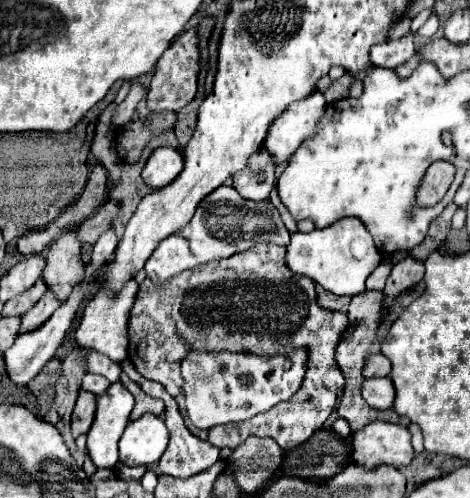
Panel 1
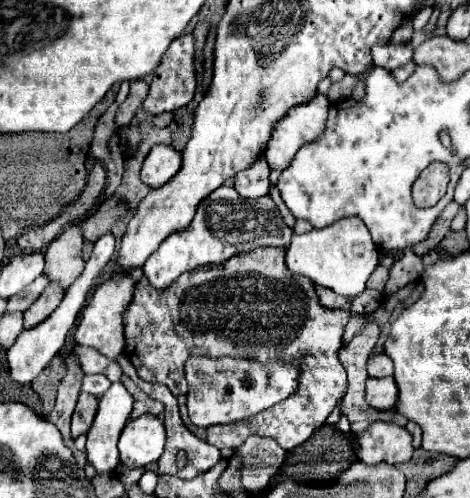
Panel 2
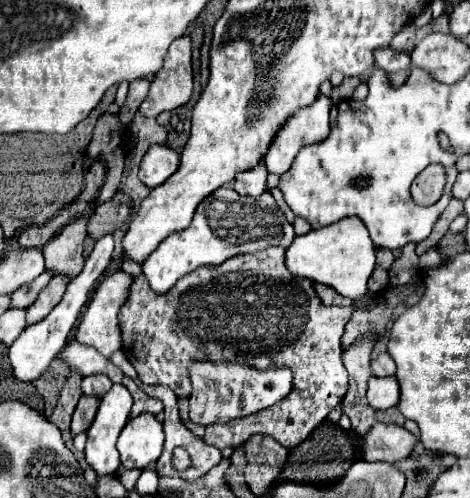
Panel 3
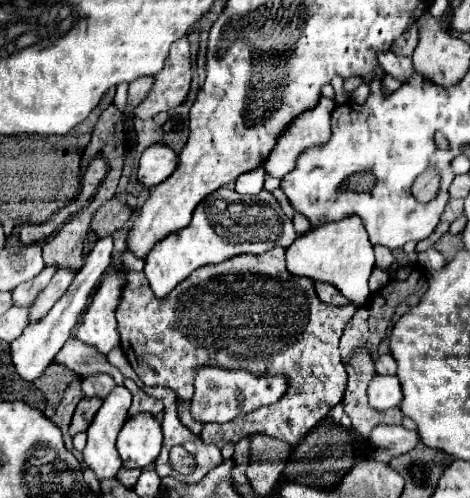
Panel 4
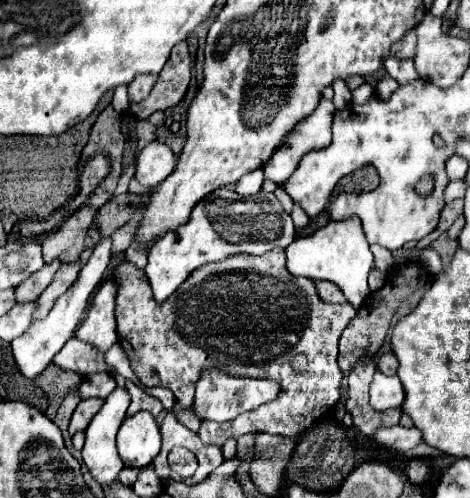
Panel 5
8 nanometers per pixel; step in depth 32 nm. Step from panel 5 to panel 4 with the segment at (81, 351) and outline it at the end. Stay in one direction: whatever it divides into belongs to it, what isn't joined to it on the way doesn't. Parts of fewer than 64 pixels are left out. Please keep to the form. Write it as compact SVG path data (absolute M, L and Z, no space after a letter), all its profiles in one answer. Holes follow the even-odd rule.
M70 338L64 348L56 354L56 364L62 364L66 366L68 370L76 372L78 376L92 376L92 374L100 374L100 372L106 372L110 374L117 385L124 384L124 376L118 372L118 368L110 366L106 356L100 354L96 348L92 348L90 344L84 344L76 338Z

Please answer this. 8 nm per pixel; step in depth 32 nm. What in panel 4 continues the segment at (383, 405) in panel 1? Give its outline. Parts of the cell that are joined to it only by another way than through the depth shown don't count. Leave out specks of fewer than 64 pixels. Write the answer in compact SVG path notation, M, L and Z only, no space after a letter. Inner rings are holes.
M374 374L368 386L368 396L370 396L370 406L376 410L388 410L388 408L400 406L402 388L400 388L398 376Z

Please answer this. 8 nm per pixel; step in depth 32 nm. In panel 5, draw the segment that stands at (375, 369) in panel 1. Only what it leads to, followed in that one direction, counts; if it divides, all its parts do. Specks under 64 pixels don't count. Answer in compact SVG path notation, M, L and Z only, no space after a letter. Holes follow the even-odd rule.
M382 354L382 356L378 358L376 366L380 368L380 372L384 372L384 374L388 374L388 376L394 376L396 370L398 370L398 360L396 360L394 354Z

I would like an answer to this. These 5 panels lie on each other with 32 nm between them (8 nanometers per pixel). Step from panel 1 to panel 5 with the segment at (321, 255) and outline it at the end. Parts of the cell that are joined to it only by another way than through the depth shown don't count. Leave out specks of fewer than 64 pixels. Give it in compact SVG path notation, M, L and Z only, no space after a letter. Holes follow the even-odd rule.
M352 216L340 222L332 220L312 234L296 238L284 252L286 252L286 268L292 276L334 282L344 292L348 304L352 304L354 308L360 308L366 302L368 298L366 292L370 292L370 288L366 286L366 278L374 260L362 232L360 218Z

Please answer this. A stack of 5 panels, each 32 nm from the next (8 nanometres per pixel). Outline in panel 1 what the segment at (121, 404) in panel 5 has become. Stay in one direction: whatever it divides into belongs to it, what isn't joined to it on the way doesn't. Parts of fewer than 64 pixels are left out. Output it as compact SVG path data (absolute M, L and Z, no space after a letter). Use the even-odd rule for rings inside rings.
M112 384L100 398L94 424L88 432L88 456L96 468L114 468L118 464L118 440L128 424L134 406L132 394L120 384Z

